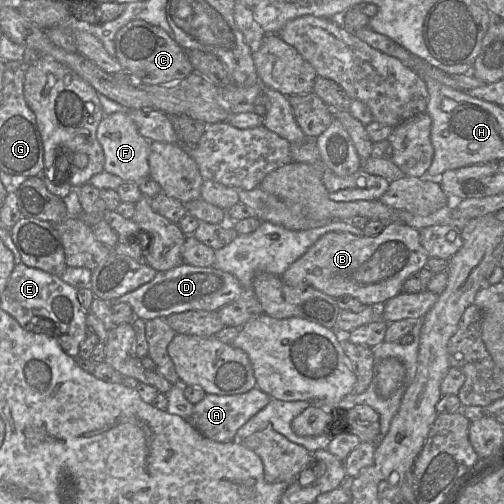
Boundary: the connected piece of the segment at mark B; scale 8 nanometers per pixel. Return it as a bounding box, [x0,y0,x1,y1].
[280,223,430,305]

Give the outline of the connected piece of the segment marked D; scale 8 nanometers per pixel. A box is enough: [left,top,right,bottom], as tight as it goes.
[108,263,251,321]

